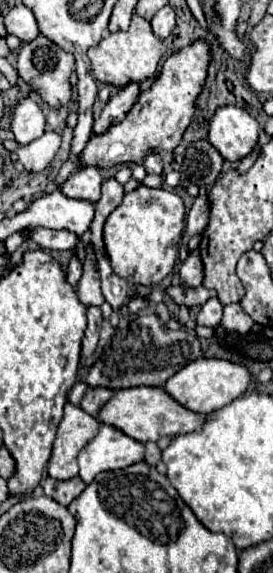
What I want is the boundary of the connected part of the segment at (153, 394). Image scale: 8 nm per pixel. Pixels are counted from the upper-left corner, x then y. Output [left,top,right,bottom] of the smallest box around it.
[98,387,206,443]

